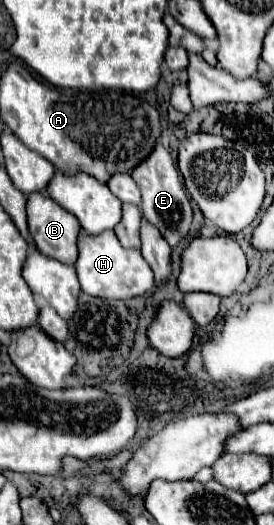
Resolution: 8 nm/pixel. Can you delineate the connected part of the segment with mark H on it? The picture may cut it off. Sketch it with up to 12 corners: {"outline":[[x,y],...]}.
{"outline":[[113,230],[79,232],[77,278],[89,296],[125,300],[155,288],[139,248]]}

